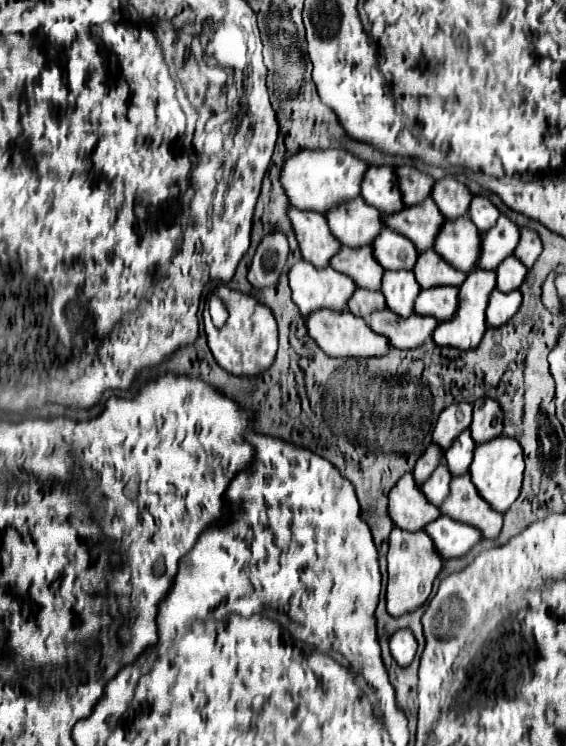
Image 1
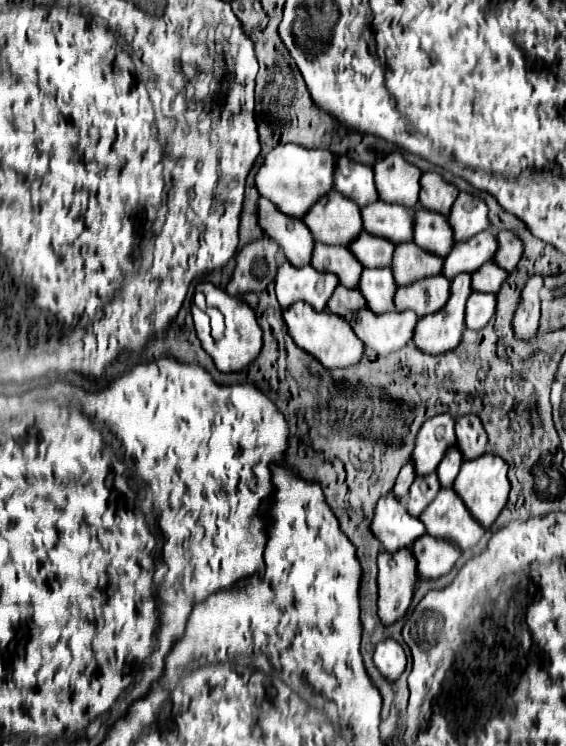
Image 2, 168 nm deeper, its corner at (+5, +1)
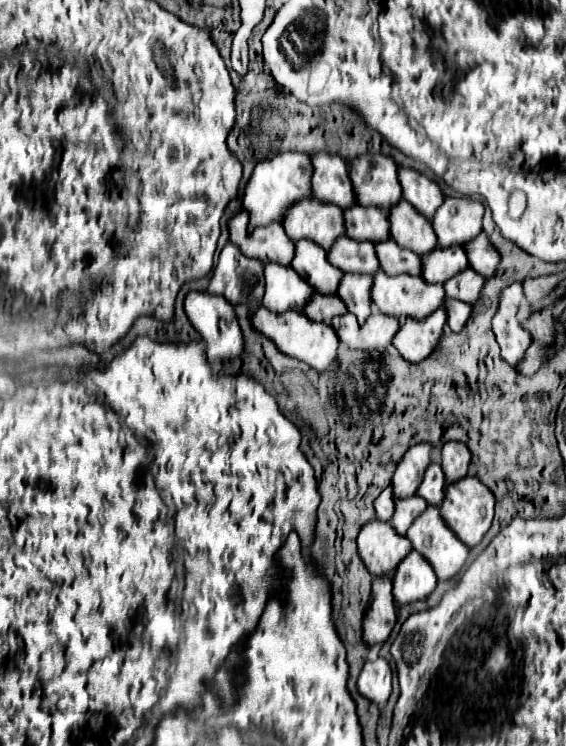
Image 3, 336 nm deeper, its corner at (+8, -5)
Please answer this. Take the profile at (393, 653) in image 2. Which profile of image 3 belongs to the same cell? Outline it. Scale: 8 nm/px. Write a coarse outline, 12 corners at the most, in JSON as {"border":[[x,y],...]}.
{"border":[[384,658],[366,662],[358,676],[360,696],[382,708],[392,692]]}

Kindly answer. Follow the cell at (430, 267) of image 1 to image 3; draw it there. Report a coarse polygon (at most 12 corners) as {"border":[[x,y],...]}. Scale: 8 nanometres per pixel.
{"border":[[376,242],[386,274],[420,274],[420,256]]}

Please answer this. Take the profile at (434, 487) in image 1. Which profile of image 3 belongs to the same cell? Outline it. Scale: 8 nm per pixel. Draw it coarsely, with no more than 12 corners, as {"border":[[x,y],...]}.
{"border":[[422,498],[396,502],[390,524],[404,536],[410,524],[424,512]]}

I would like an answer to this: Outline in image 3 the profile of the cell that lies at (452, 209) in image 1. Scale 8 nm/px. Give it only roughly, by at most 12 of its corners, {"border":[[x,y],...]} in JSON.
{"border":[[398,166],[402,198],[430,220],[444,200],[440,186]]}

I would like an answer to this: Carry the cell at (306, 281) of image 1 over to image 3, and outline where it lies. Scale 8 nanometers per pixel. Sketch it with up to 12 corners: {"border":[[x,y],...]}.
{"border":[[264,266],[262,306],[302,310],[314,294],[290,266]]}

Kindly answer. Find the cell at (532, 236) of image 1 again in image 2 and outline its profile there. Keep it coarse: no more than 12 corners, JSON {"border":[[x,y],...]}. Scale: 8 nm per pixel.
{"border":[[511,230],[499,232],[495,262],[513,272],[523,256],[523,240]]}

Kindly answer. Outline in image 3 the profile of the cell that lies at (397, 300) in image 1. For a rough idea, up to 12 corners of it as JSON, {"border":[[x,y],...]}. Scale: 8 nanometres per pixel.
{"border":[[346,272],[336,290],[340,300],[364,322],[372,312],[372,276]]}

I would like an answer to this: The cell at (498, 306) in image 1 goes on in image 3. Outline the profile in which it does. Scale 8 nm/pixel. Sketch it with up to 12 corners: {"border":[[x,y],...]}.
{"border":[[444,300],[446,326],[460,332],[472,306],[466,302]]}

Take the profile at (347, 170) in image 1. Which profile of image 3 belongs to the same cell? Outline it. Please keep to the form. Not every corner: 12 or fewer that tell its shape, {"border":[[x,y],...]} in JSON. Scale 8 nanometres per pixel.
{"border":[[282,152],[258,162],[242,208],[250,224],[280,222],[310,196],[308,156]]}

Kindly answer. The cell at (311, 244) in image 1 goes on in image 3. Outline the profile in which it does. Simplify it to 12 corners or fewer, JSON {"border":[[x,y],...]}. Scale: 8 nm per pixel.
{"border":[[248,212],[228,222],[230,242],[248,258],[288,266],[294,242],[280,222],[248,232]]}

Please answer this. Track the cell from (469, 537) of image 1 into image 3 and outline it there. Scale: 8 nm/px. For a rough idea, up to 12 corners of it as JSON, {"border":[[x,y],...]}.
{"border":[[410,552],[392,576],[398,604],[426,600],[436,574]]}

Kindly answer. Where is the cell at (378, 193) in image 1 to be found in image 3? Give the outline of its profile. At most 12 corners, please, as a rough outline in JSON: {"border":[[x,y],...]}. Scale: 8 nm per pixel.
{"border":[[330,152],[310,154],[312,198],[354,204],[348,164]]}

